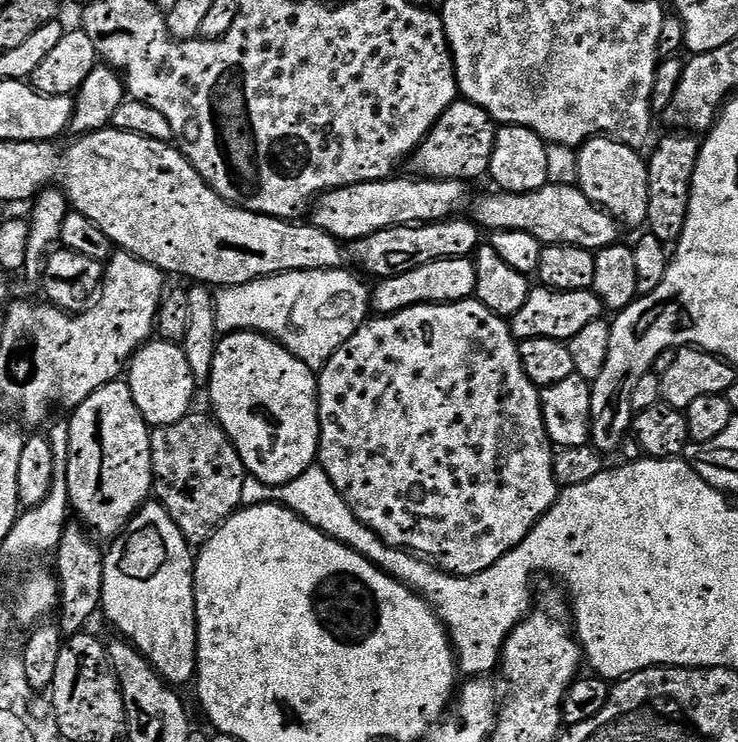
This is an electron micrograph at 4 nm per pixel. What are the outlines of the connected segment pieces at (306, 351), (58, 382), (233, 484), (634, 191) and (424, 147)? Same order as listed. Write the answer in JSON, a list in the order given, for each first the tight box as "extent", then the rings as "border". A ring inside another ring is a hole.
[{"extent":[215,268,370,370],"border":[[[344,268],[334,270],[306,270],[305,272],[280,272],[277,276],[264,276],[261,280],[251,280],[242,286],[230,286],[215,293],[218,330],[221,334],[230,332],[260,332],[269,336],[290,354],[294,354],[306,366],[319,370],[330,362],[337,350],[361,328],[370,316],[370,288],[359,280],[359,275],[351,276]]]},{"extent":[4,250,166,423],"border":[[[120,250],[107,261],[104,280],[100,283],[94,303],[79,314],[64,312],[47,302],[35,304],[32,300],[13,299],[7,305],[4,348],[8,351],[8,385],[4,392],[10,399],[20,403],[20,412],[26,423],[42,423],[52,408],[52,400],[67,410],[74,410],[83,400],[90,398],[94,390],[125,375],[138,349],[153,339],[156,315],[160,313],[160,302],[166,291],[164,280],[165,273],[159,272],[153,264],[142,262],[136,256]]]},{"extent":[152,414,248,546],"border":[[[189,414],[178,422],[161,428],[153,427],[152,433],[152,474],[154,492],[158,503],[174,518],[174,526],[182,530],[182,538],[190,546],[202,546],[214,535],[231,516],[242,507],[242,482],[248,477],[238,450],[224,428],[211,415]]]},{"extent":[578,136,650,229],"border":[[[594,136],[581,144],[578,149],[578,187],[599,208],[611,214],[616,223],[628,228],[643,229],[647,225],[646,210],[650,206],[650,186],[648,185],[648,162],[637,149],[626,146],[621,140],[610,136]]]},{"extent":[411,98,497,182],"border":[[[463,98],[456,99],[412,153],[411,171],[425,180],[473,182],[479,176],[487,177],[490,158],[494,154],[497,127],[496,121],[490,114],[486,114],[486,110]]]}]

